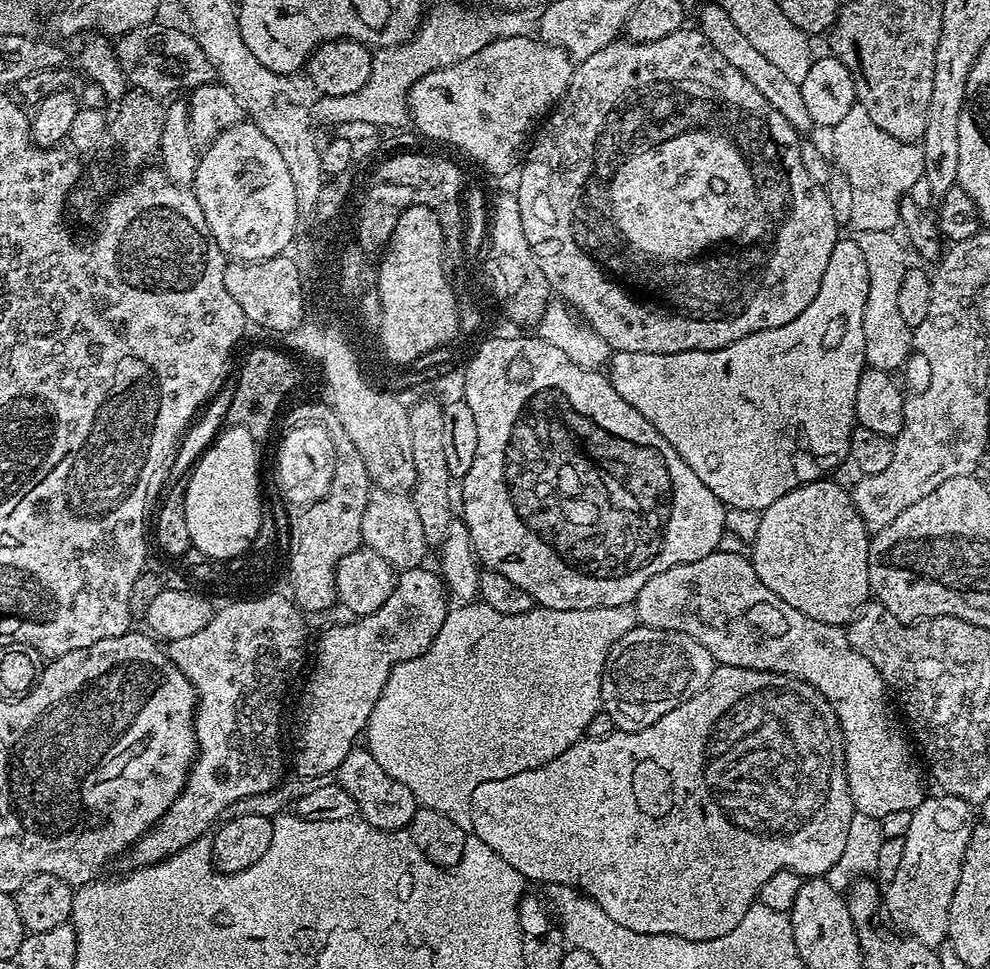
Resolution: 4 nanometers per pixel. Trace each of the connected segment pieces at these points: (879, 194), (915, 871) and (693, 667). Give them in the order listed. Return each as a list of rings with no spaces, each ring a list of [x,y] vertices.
[[[855,107],[830,130],[830,156],[835,167],[846,174],[853,194],[851,227],[856,232],[892,232],[900,223],[900,201],[924,179],[924,149],[919,143],[894,138],[874,124],[870,114]]]
[[[929,795],[912,809],[910,830],[903,837],[902,866],[898,866],[898,874],[887,881],[882,896],[887,915],[889,912],[907,935],[917,936],[929,946],[939,946],[948,939],[950,902],[962,874],[966,846],[974,827],[973,805],[957,796],[935,795]]]
[[[634,627],[626,634],[622,634],[622,638],[618,638],[618,642],[614,642],[604,663],[602,690],[600,691],[602,711],[610,714],[613,725],[621,732],[642,730],[646,726],[658,722],[658,718],[662,718],[662,714],[670,714],[670,710],[674,710],[674,706],[682,706],[682,702],[686,702],[691,696],[701,692],[710,682],[712,671],[717,666],[710,650],[706,650],[706,646],[702,646],[697,640],[686,634],[661,628]]]

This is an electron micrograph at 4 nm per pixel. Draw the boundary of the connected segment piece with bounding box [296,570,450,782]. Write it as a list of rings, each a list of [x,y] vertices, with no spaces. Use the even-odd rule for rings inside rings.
[[[401,571],[396,577],[390,598],[386,598],[386,602],[378,606],[374,614],[353,619],[353,624],[336,624],[321,638],[320,645],[316,648],[316,665],[313,666],[312,673],[304,684],[304,693],[300,696],[300,749],[296,752],[296,772],[312,780],[308,782],[331,777],[338,771],[344,759],[357,747],[359,740],[356,739],[359,736],[361,739],[362,733],[367,729],[370,710],[374,710],[374,702],[378,702],[386,686],[386,678],[390,678],[390,670],[394,670],[396,664],[426,654],[438,630],[442,630],[442,622],[446,622],[450,607],[450,593],[435,571],[424,571]]]

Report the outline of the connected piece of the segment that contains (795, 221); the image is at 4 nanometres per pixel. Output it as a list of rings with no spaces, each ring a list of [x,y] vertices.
[[[682,27],[674,34],[666,34],[666,38],[658,38],[658,42],[633,44],[627,38],[617,38],[610,46],[602,46],[602,50],[598,50],[598,54],[590,54],[590,58],[581,60],[575,65],[572,81],[566,90],[566,94],[561,98],[559,104],[552,109],[547,119],[539,125],[534,139],[527,145],[526,155],[518,168],[520,185],[515,185],[514,188],[518,198],[518,210],[522,210],[522,230],[526,230],[526,242],[532,240],[530,250],[536,248],[533,254],[538,266],[544,264],[542,274],[548,272],[547,276],[552,276],[548,285],[552,287],[553,293],[564,304],[575,309],[582,317],[583,323],[609,343],[613,353],[682,354],[683,352],[713,352],[719,348],[730,346],[750,334],[758,334],[762,330],[774,330],[778,326],[786,326],[786,322],[794,322],[794,318],[798,318],[798,314],[802,314],[802,310],[806,310],[806,306],[810,306],[810,302],[814,302],[814,294],[818,294],[818,290],[822,286],[822,277],[826,275],[826,266],[830,262],[830,254],[834,251],[838,239],[838,233],[836,233],[838,225],[830,206],[830,199],[827,198],[825,192],[825,185],[810,178],[810,174],[807,173],[802,164],[801,145],[801,133],[797,132],[794,126],[790,126],[790,122],[786,122],[786,118],[782,118],[782,114],[778,114],[778,110],[774,110],[774,106],[770,106],[770,102],[766,102],[766,98],[762,98],[762,94],[758,94],[755,86],[738,70],[734,70],[734,66],[730,66],[730,62],[726,62],[726,58],[722,58],[722,54],[718,54],[718,50],[714,50],[714,46],[710,46],[710,42],[700,33],[699,27]]]

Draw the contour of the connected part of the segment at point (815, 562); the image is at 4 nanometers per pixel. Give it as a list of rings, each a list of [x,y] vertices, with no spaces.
[[[825,478],[782,494],[778,502],[760,513],[758,538],[750,542],[750,559],[760,581],[770,586],[782,602],[794,606],[794,610],[802,610],[806,618],[844,626],[870,600],[869,539],[870,533],[854,506],[851,491],[835,484],[832,478]]]

